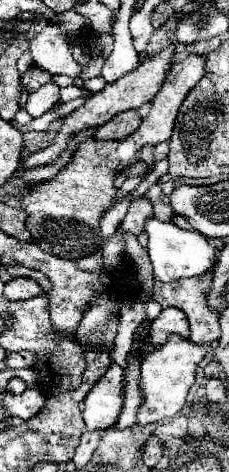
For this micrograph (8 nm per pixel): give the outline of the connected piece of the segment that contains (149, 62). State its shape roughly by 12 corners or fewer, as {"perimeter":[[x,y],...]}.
{"perimeter":[[175,46],[89,96],[23,170],[53,164],[75,134],[153,100]]}

